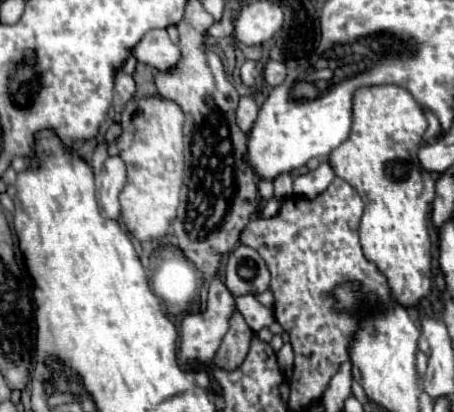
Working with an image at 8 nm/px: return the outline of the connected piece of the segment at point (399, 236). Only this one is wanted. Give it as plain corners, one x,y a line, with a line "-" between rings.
397,85
359,89
353,97
351,135
327,157
335,175
343,177
361,195
365,203
359,229
363,253
387,277
391,301
405,309
425,299
433,283
427,225
435,199
435,181
417,159
425,129
427,119
407,89

